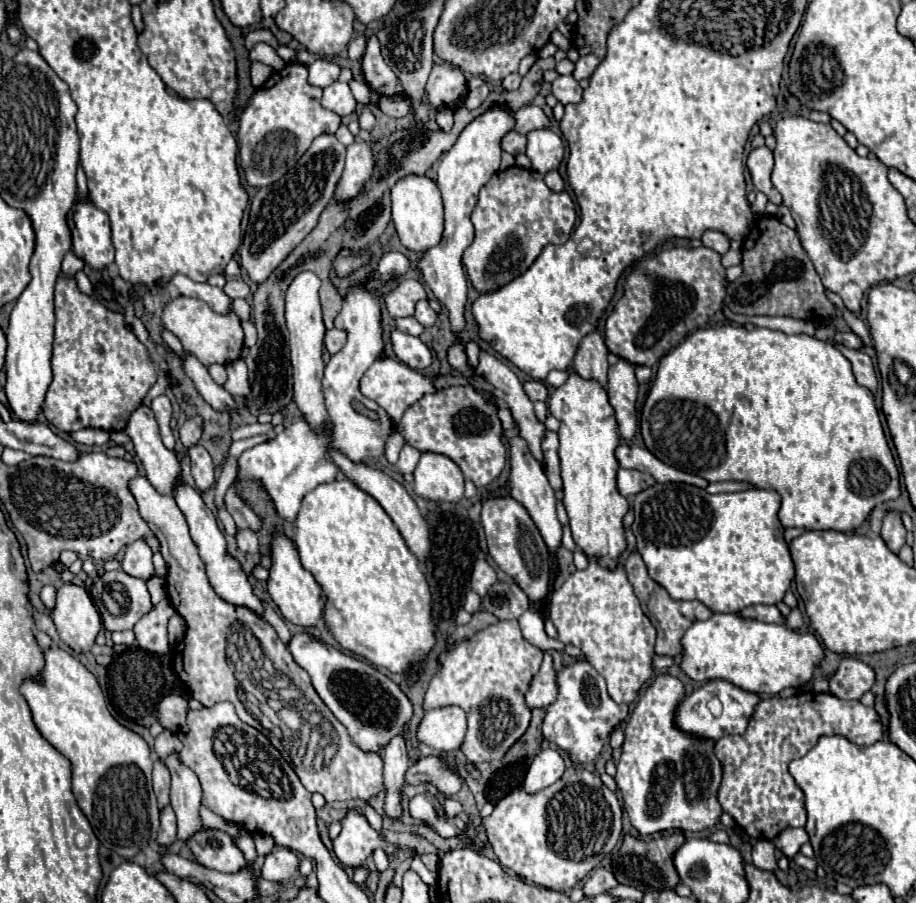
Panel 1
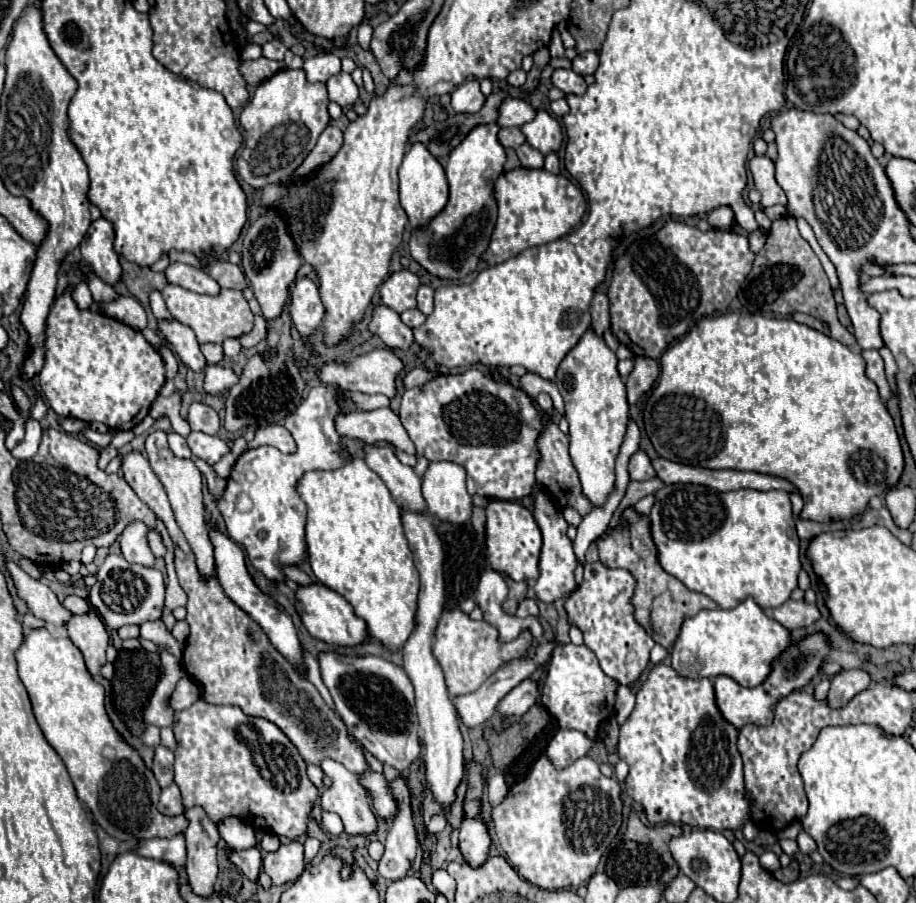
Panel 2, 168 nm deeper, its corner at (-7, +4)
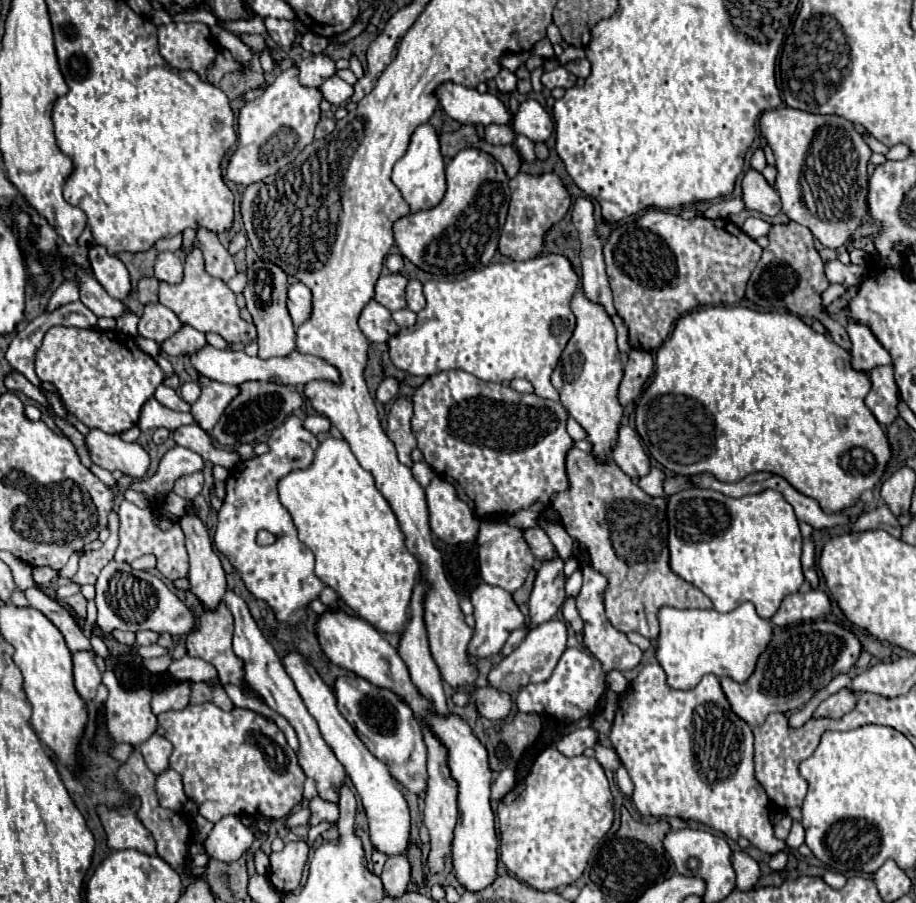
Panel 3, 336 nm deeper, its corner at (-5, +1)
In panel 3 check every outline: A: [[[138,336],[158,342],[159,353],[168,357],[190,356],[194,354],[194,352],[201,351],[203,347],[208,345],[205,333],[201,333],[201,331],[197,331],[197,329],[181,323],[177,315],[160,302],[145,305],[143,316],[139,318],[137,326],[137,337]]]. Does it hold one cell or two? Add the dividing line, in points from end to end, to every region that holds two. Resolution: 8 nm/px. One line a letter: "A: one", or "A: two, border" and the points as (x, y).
A: two, border (183, 323), (178, 330), (159, 343)

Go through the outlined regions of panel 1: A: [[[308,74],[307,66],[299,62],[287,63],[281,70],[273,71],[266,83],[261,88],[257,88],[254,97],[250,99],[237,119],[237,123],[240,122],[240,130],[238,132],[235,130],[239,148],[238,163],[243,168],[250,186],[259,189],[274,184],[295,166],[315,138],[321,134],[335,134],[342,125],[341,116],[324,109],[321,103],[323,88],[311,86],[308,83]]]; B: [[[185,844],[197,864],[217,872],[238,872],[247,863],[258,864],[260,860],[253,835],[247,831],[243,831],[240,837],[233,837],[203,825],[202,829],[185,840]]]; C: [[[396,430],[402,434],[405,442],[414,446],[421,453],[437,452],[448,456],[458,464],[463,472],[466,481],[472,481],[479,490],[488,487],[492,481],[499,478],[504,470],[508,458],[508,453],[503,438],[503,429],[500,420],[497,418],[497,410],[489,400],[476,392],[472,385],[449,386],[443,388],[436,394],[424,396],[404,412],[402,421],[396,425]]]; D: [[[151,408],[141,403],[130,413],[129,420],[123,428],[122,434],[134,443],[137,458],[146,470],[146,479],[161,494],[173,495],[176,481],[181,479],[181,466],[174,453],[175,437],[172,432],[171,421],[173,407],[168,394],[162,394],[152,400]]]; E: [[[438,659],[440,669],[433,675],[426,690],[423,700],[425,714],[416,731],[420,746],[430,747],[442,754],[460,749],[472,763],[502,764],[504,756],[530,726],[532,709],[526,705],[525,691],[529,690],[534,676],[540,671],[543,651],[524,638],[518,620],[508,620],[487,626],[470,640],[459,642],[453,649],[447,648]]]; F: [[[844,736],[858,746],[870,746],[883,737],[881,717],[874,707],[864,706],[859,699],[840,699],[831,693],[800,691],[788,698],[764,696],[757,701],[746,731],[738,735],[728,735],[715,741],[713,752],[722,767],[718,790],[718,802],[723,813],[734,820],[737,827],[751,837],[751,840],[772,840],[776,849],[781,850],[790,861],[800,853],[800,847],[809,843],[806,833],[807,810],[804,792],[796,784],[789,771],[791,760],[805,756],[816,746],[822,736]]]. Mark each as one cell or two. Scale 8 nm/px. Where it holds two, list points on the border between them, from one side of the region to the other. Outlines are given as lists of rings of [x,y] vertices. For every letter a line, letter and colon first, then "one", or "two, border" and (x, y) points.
A: one
B: two, border (235, 837), (235, 845), (242, 852), (247, 862)
C: one
D: two, border (150, 409), (153, 411), (161, 441), (172, 451)
E: two, border (425, 713), (436, 707), (452, 705), (458, 706), (464, 712), (466, 727), (459, 748)
F: two, border (804, 827), (786, 827), (773, 841)

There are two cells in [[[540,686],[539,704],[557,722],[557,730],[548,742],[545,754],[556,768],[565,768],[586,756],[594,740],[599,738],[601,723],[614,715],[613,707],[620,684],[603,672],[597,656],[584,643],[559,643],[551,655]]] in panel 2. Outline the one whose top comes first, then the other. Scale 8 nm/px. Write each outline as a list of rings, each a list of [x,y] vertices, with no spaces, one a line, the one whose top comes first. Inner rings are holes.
[[[559,643],[551,655],[540,686],[539,704],[557,722],[557,728],[580,730],[595,740],[599,738],[604,719],[614,715],[613,707],[620,684],[603,672],[597,656],[584,643]]]
[[[557,728],[548,742],[545,754],[560,769],[586,756],[593,745],[594,739],[580,730]]]

